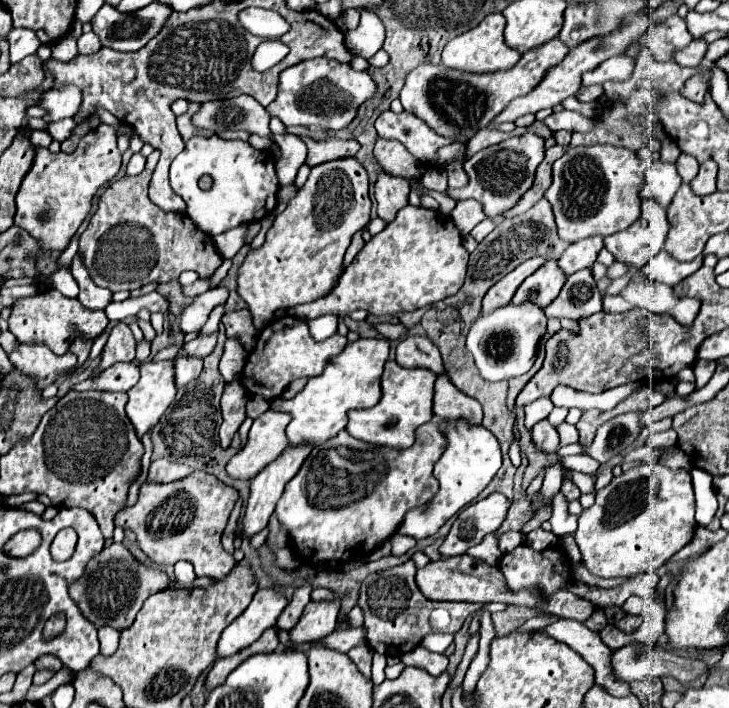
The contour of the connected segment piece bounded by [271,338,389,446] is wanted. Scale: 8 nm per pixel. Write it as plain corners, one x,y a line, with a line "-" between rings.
359,338
345,346
345,350
333,356
323,372
315,378
309,378
305,388
291,400
277,398
271,402
273,408
279,408
293,416
291,424
287,426
289,444
295,446
297,442
311,442
321,444
347,426
347,412
371,408
381,398
381,374
383,364
389,356
389,342
383,338

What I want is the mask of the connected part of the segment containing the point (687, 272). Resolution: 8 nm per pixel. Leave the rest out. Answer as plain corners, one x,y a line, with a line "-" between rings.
661,250
653,260
649,260
649,264
645,264
641,268
641,272
657,282
663,282
663,284
669,284
669,286
675,286
679,284
683,278
691,276
701,264
703,264
704,257
699,254
691,262
677,262
673,256
669,256
665,250

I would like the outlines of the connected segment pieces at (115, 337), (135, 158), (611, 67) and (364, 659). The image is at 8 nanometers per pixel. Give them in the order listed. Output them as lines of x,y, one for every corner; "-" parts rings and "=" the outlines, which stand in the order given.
119,322
117,326
113,326
109,340
105,344
103,356
99,366
93,370
93,378
99,376
103,370
107,370
109,366
117,364
117,362
133,362
135,360
135,338
129,330
129,326
125,322
=
133,154
127,164
127,176
137,176
145,168
145,158
141,154
=
617,56
617,58
609,58
605,62
601,62
601,66
597,66
597,70
589,70
581,76
581,82
585,86
589,84
603,84
605,80
627,80
633,72
633,58
627,56
=
355,646
355,648
351,648
351,652
347,652
347,656
355,662
355,666
359,668
359,672
365,678
371,678
371,656
373,656
373,650
369,650
369,646

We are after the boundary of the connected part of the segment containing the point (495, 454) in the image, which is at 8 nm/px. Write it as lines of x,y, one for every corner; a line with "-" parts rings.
463,420
451,422
449,426
443,426
443,434
447,438
447,450
443,452
443,456
439,458
439,462
435,464
435,470
433,470
435,478
439,478
439,484
441,484
439,492
425,504
409,510
403,518
403,522
399,524
397,534
411,536
415,540
433,536
455,512
459,512
461,508
471,504
483,492
483,488
491,482
495,472
501,468
499,444
493,438
493,434
489,430
485,430
481,424
471,426

